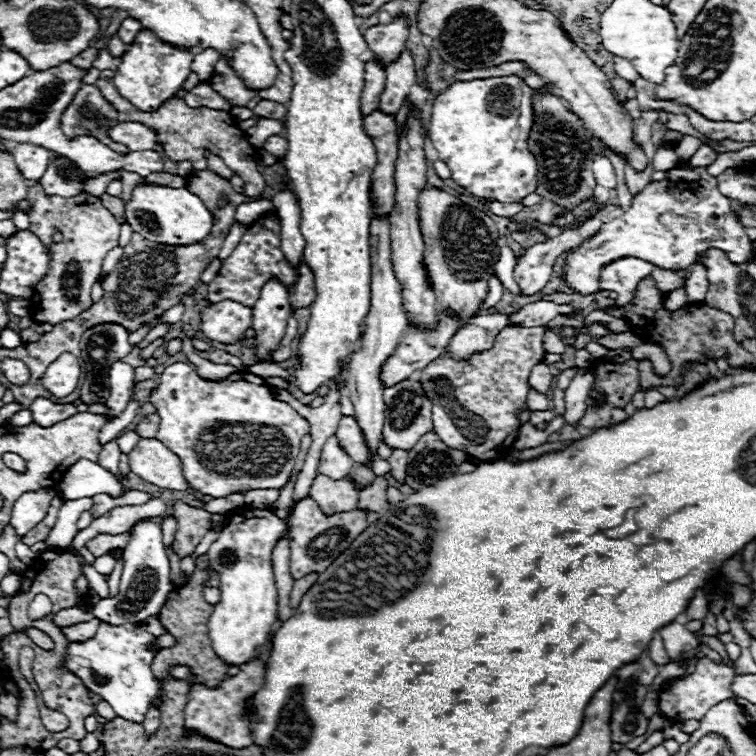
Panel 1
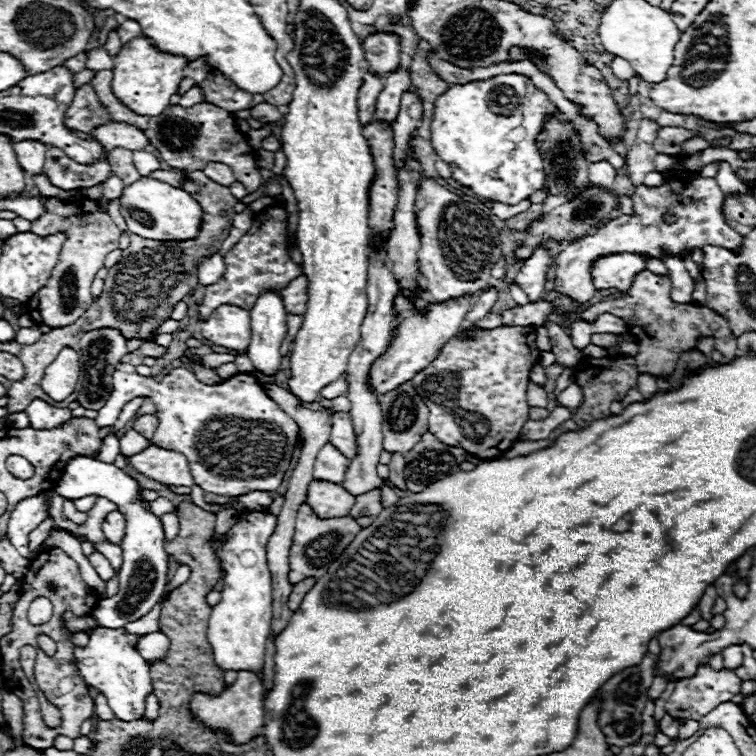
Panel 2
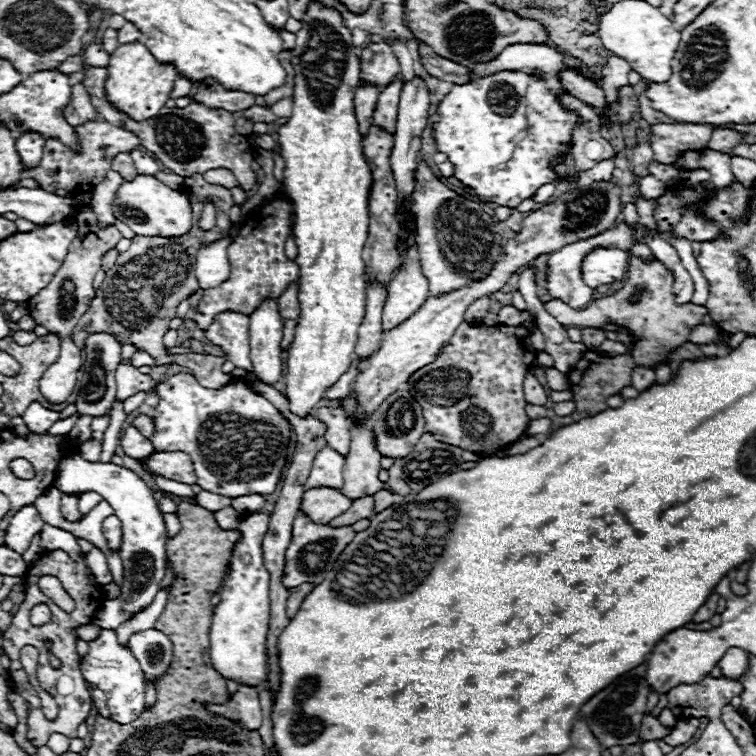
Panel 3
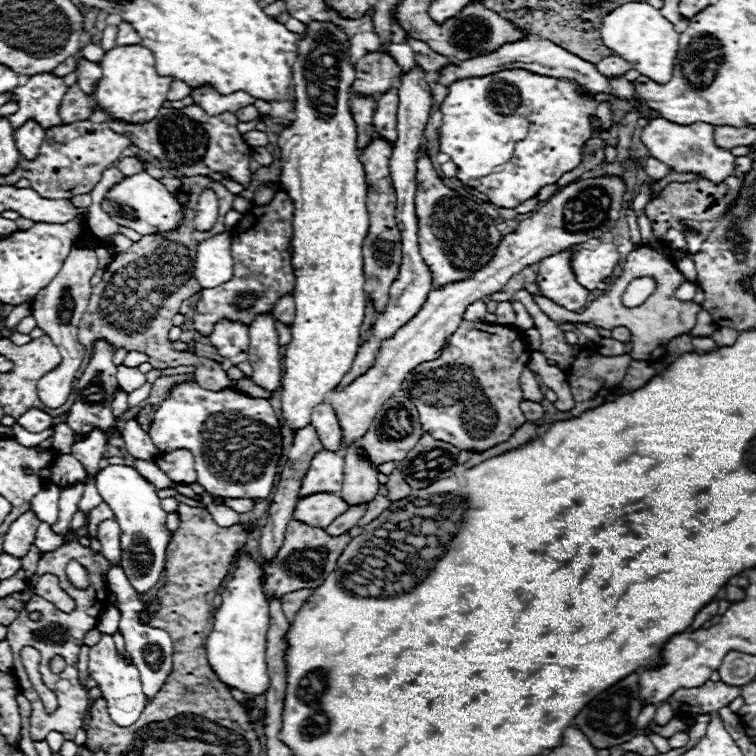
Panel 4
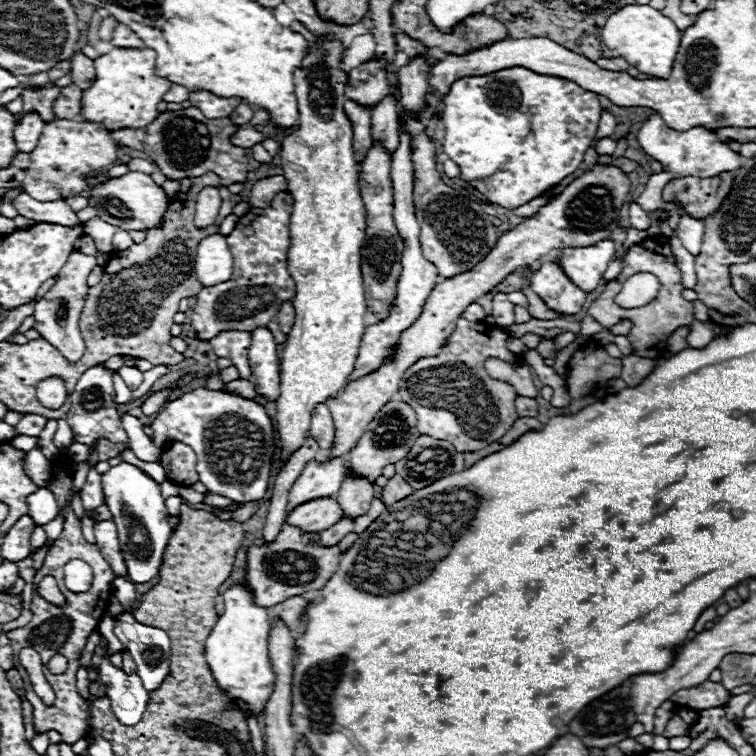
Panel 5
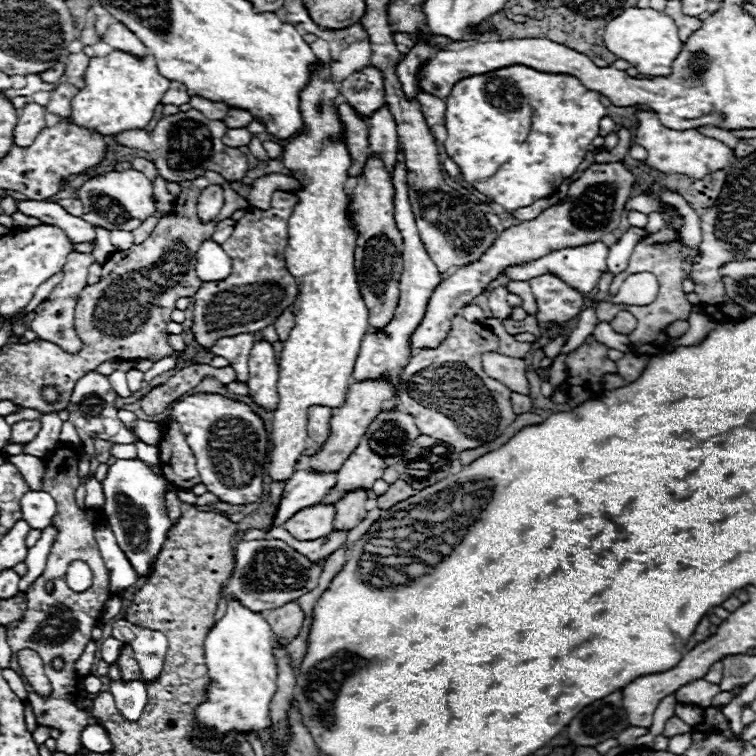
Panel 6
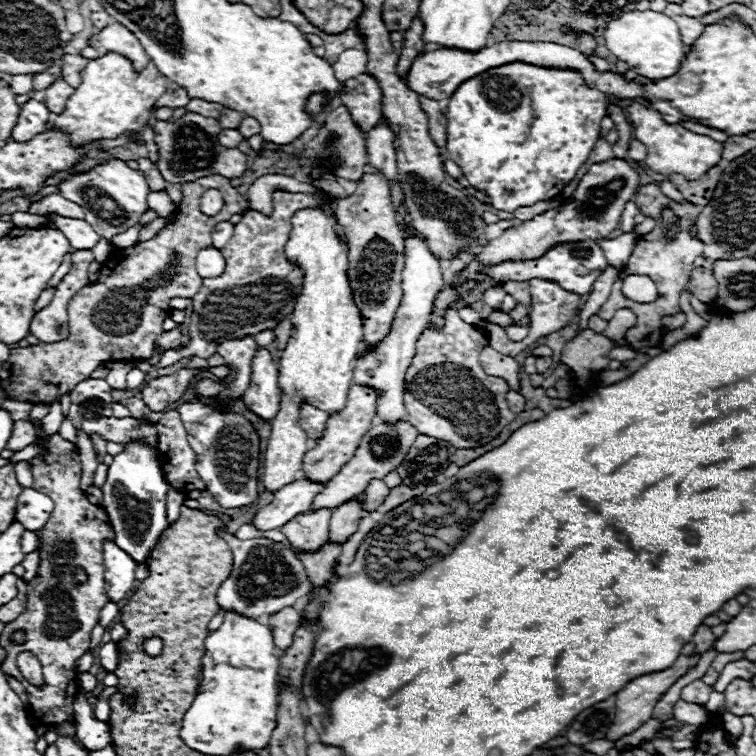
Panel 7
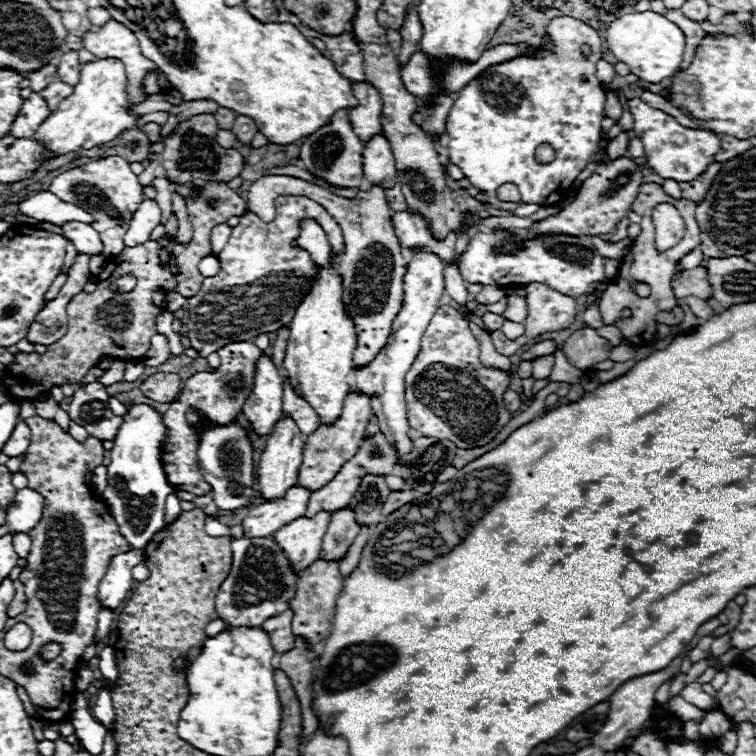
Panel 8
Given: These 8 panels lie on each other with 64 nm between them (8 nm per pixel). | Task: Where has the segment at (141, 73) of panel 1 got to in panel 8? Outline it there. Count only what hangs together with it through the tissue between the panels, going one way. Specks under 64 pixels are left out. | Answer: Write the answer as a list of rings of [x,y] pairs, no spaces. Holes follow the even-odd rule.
[[[116,58],[106,60],[94,60],[82,64],[80,70],[80,82],[74,86],[72,96],[68,96],[64,102],[60,102],[58,110],[52,112],[46,122],[40,126],[40,130],[34,134],[34,138],[44,140],[50,150],[60,156],[74,150],[86,150],[104,142],[114,140],[122,130],[132,130],[138,124],[140,116],[130,116],[128,108],[128,94],[126,94],[126,68]],[[146,74],[146,78],[144,78],[142,86],[144,86],[144,90],[146,90],[146,94],[148,94],[148,96],[156,96],[156,94],[160,94],[160,92],[162,92],[162,90],[160,90],[160,84],[158,84],[158,76],[156,76],[156,74]]]

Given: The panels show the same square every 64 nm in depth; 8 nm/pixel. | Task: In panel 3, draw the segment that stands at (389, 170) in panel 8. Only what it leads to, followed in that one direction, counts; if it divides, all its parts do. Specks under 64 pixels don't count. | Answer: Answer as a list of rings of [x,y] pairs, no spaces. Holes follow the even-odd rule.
[[[394,78],[378,96],[374,124],[390,134],[394,134],[396,130],[396,114],[398,114],[398,100],[400,100],[402,86],[404,86],[404,80]]]

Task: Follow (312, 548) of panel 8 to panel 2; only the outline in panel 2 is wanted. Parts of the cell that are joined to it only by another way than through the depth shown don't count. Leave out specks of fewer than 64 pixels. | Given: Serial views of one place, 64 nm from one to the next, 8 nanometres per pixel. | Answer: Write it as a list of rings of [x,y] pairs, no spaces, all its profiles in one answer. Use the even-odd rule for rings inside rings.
[[[314,480],[308,486],[306,502],[314,508],[316,514],[320,514],[320,518],[334,518],[334,516],[348,514],[356,498],[348,494],[348,490],[344,490],[342,484]]]

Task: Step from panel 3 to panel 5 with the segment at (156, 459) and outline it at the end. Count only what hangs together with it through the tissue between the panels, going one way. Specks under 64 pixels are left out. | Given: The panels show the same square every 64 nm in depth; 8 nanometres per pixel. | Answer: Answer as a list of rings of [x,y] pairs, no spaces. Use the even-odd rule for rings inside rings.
[[[176,442],[168,448],[164,448],[160,456],[160,464],[166,470],[166,476],[180,486],[190,486],[198,482],[196,474],[196,454],[190,450],[190,446],[184,446],[182,442]]]

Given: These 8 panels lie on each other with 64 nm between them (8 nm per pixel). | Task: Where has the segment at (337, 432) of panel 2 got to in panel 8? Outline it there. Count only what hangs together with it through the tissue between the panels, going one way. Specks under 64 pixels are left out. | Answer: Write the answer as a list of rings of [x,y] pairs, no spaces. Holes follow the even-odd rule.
[[[284,382],[284,414],[290,414],[296,420],[302,434],[312,434],[320,426],[316,410],[306,400],[296,396],[288,382]]]

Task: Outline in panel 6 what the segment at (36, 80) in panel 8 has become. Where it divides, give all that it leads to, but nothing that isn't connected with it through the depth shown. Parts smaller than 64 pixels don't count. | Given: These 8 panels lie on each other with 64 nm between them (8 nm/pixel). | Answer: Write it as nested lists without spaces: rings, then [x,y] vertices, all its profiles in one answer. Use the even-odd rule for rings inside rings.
[[[58,62],[54,68],[50,68],[50,70],[42,72],[42,74],[40,74],[40,78],[42,78],[44,82],[58,82],[58,80],[62,80],[64,70],[66,70],[66,66],[64,66],[62,62]]]

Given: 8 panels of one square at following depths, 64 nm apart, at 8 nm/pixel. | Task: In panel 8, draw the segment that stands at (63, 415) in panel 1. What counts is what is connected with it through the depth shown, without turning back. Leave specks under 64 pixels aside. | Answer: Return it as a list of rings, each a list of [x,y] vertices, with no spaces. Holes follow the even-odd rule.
[[[18,422],[16,430],[12,432],[12,438],[8,438],[2,452],[8,456],[18,456],[18,454],[24,454],[28,446],[30,446],[30,428],[26,422]]]

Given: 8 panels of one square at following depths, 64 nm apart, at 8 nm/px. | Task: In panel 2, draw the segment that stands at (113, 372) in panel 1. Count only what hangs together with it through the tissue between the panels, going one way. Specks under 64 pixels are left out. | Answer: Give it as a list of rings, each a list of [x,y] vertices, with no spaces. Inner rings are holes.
[[[118,364],[112,374],[112,398],[100,408],[98,426],[114,424],[124,404],[136,396],[148,396],[156,404],[158,428],[154,444],[180,452],[188,458],[194,484],[204,492],[218,496],[242,496],[252,490],[274,492],[296,454],[300,430],[298,424],[266,394],[262,384],[250,374],[236,374],[220,384],[202,384],[190,368],[172,368],[162,382],[138,376],[132,364]],[[238,420],[258,420],[280,428],[282,434],[256,434],[240,430]]]

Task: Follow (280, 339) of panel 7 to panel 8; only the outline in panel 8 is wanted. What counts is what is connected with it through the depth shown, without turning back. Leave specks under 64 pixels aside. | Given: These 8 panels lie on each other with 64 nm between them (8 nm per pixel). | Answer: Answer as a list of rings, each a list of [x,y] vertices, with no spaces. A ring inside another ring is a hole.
[[[282,326],[278,330],[278,336],[272,344],[272,362],[280,368],[282,366],[282,360],[284,360],[284,352],[286,352],[286,342],[288,342],[288,336],[290,336],[290,330],[288,326]]]

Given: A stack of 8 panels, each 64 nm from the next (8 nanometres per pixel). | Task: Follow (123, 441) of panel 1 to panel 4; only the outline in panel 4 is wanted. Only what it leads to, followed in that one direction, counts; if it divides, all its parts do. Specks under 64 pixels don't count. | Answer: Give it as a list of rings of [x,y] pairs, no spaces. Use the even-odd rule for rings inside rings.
[[[136,420],[124,422],[122,440],[124,440],[124,448],[128,450],[128,454],[138,460],[152,460],[158,454],[150,436],[136,424]]]

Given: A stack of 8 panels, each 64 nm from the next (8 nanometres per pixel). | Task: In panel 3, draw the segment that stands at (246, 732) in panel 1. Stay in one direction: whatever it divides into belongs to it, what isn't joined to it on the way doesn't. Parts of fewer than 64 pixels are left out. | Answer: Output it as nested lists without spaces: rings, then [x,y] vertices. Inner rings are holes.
[[[238,684],[238,692],[230,694],[230,700],[224,704],[206,704],[206,710],[212,716],[232,718],[246,730],[258,730],[262,726],[262,708],[258,702],[258,690],[254,686]]]

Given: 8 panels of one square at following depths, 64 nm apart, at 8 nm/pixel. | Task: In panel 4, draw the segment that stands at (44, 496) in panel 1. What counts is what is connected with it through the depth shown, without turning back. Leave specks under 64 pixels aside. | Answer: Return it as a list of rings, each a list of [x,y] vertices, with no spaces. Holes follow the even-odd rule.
[[[32,510],[24,512],[18,520],[12,522],[10,530],[4,534],[2,550],[16,558],[26,556],[26,552],[30,550],[30,546],[34,542],[38,526],[40,526],[40,520],[36,518],[36,514],[32,514]]]

